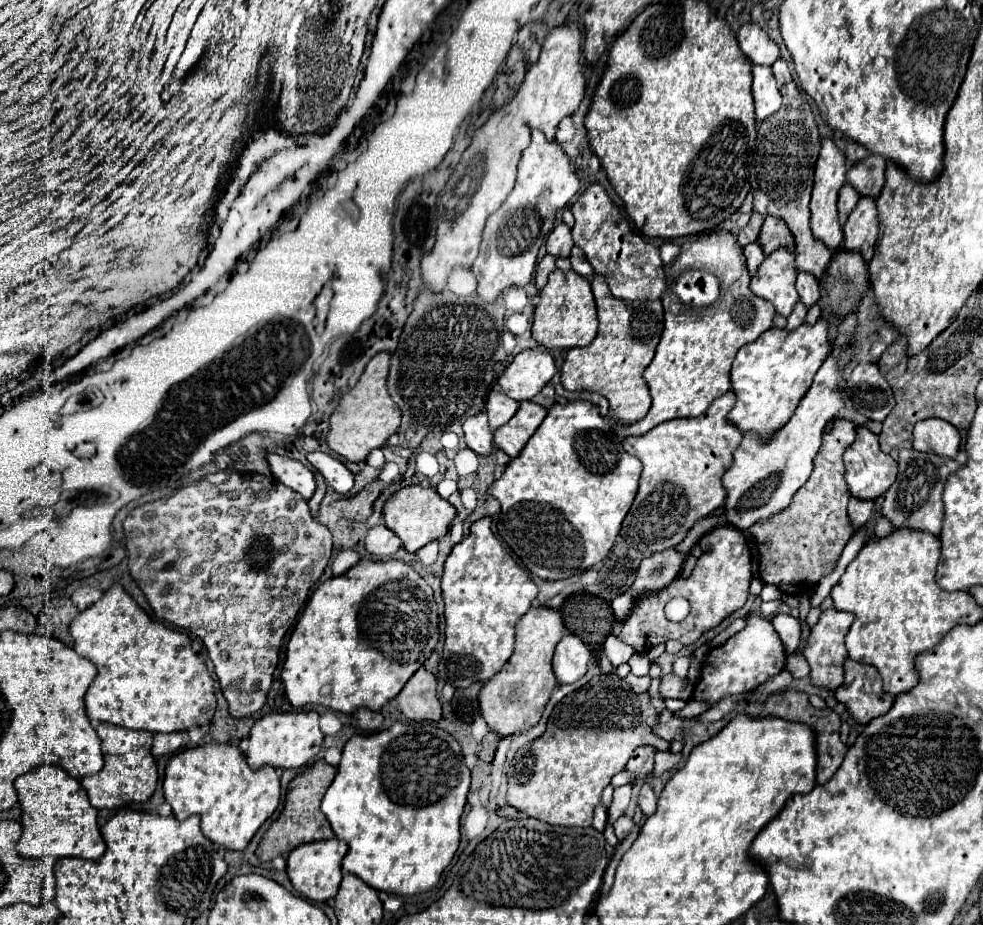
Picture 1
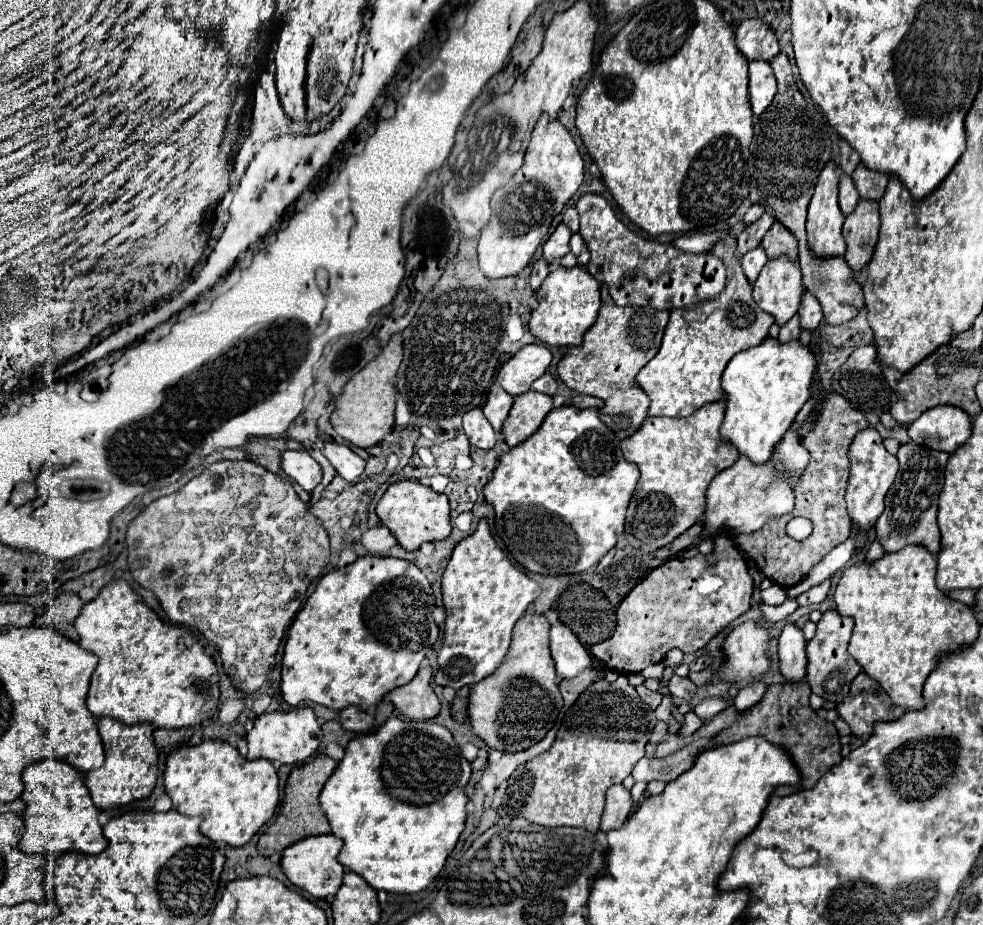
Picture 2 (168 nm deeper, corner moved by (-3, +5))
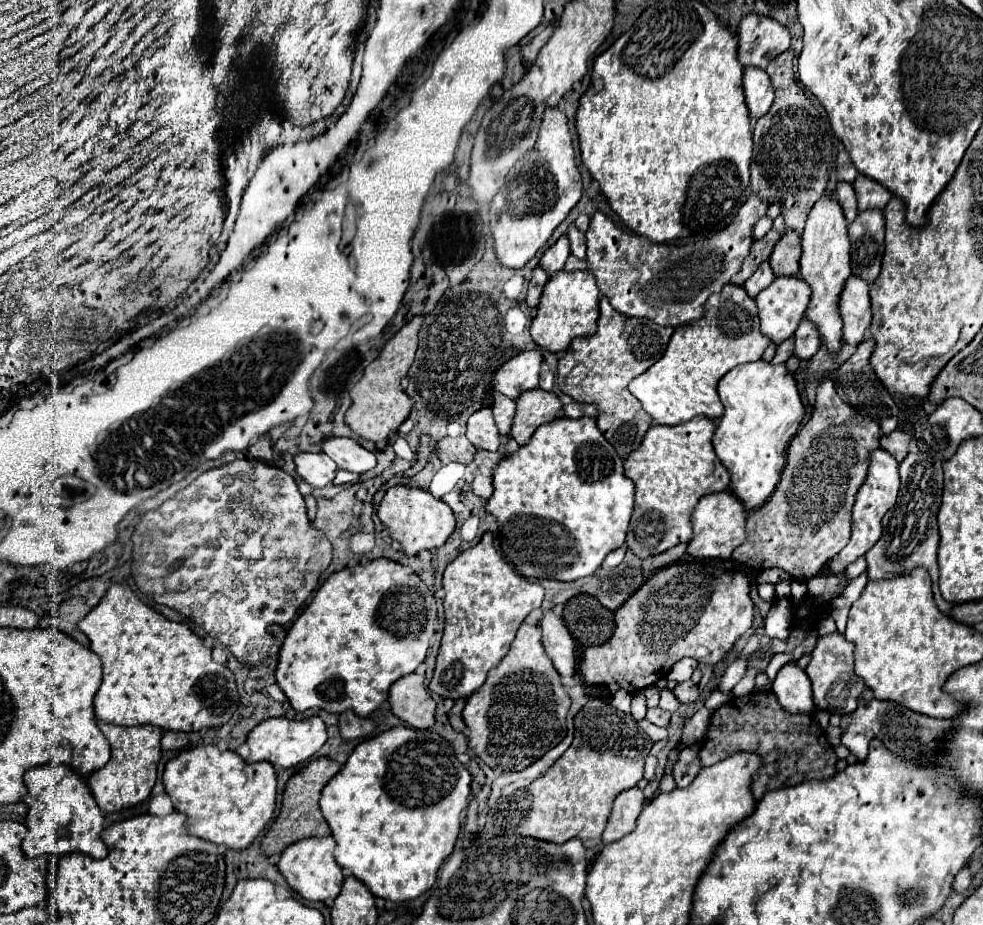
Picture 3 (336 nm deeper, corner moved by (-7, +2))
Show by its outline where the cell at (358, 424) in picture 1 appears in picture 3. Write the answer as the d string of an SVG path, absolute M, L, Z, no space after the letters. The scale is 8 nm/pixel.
M413 317L401 331L397 331L381 349L379 357L365 369L363 377L355 387L351 389L351 407L345 413L345 423L353 433L357 433L363 439L369 439L373 443L385 441L391 435L397 433L399 425L407 419L413 401L411 397L401 389L401 379L407 375L417 349L417 333L421 329L423 317Z

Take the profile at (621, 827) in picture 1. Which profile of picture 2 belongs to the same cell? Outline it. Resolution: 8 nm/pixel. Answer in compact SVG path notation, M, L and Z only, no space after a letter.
M615 784L607 790L607 804L601 816L601 832L609 832L615 828L621 828L625 820L633 812L633 800L629 790L623 788L623 784Z

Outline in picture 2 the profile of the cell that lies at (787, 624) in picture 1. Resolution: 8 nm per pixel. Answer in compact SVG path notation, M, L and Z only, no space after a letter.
M787 624L779 636L779 672L789 682L801 682L805 678L807 658L805 658L805 640L801 628L795 624Z

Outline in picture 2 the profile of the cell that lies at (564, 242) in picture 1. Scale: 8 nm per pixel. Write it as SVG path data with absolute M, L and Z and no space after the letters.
M559 224L543 246L543 258L549 264L561 260L569 252L569 240L571 240L571 230L565 224Z

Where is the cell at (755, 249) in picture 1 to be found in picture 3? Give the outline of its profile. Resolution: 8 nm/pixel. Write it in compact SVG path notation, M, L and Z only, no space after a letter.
M761 263L761 267L757 267L757 271L747 279L747 283L745 283L743 287L747 289L747 293L749 293L751 297L755 297L755 295L757 295L761 289L765 289L773 279L775 279L775 275L773 275L771 265L769 265L769 263Z

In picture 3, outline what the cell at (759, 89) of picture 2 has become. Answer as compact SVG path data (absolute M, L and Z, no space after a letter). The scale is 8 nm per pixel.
M745 67L743 77L745 87L745 99L747 107L753 119L763 117L773 103L773 91L771 91L771 79L767 79L767 73L757 67Z

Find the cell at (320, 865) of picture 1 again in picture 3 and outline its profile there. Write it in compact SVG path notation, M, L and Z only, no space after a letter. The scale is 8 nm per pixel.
M311 837L311 839L301 839L293 845L289 845L281 853L281 861L277 863L281 875L287 879L287 883L303 897L309 901L327 901L335 899L341 891L343 885L343 871L333 859L333 849L335 849L335 839L333 837Z

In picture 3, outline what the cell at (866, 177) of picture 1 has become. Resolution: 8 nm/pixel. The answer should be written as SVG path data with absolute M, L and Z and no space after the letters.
M859 175L853 181L853 187L855 187L857 199L859 199L859 211L865 211L865 209L885 209L885 205L893 197L887 187L883 187L881 183L877 183L875 179L869 179L865 175Z

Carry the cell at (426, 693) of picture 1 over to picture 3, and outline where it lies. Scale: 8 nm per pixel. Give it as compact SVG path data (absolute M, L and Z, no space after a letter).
M419 673L405 675L389 691L391 711L415 729L429 729L435 725L437 703L427 691L425 677Z

